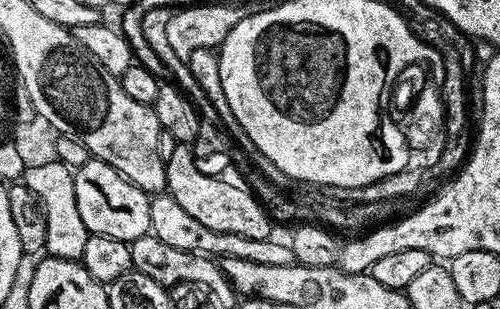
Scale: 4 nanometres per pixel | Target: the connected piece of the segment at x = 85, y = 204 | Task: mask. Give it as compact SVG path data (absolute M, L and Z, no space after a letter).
M90 158L86 166L75 169L74 198L78 198L78 214L86 222L91 235L104 235L131 242L150 232L150 196L134 186L121 172L101 160Z

